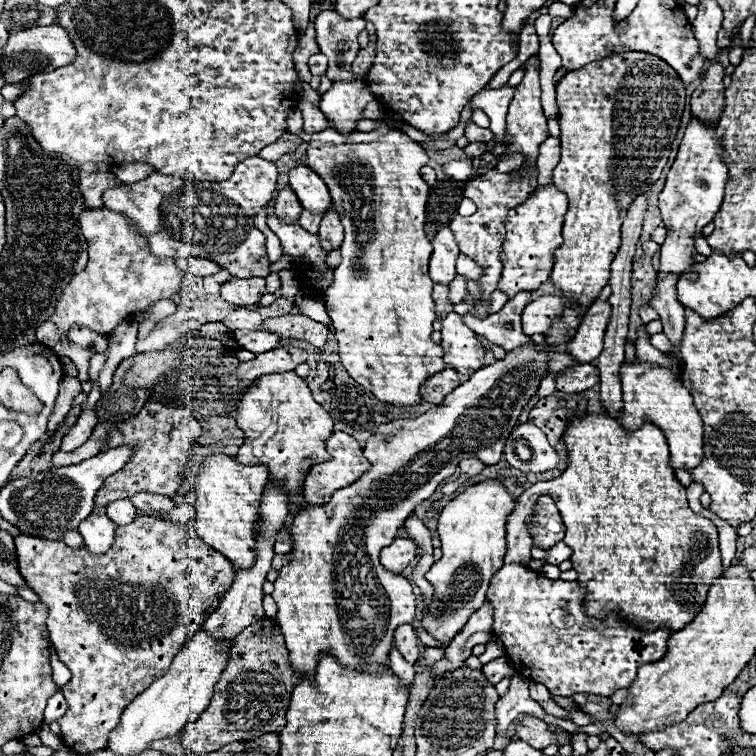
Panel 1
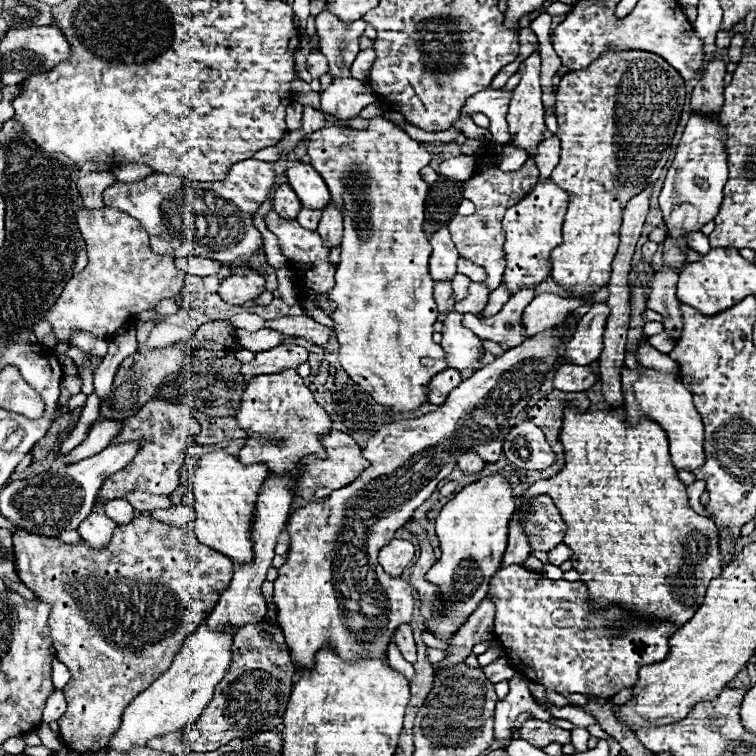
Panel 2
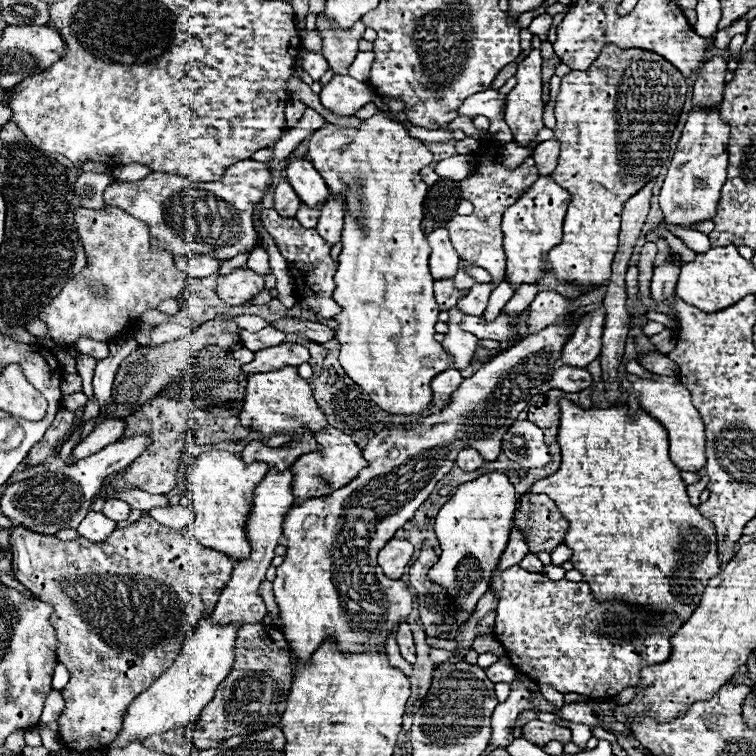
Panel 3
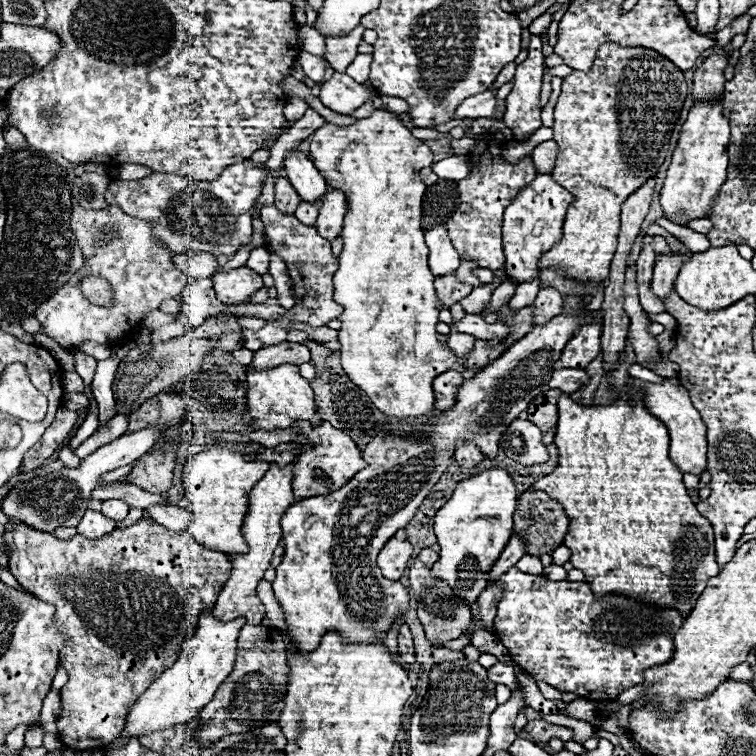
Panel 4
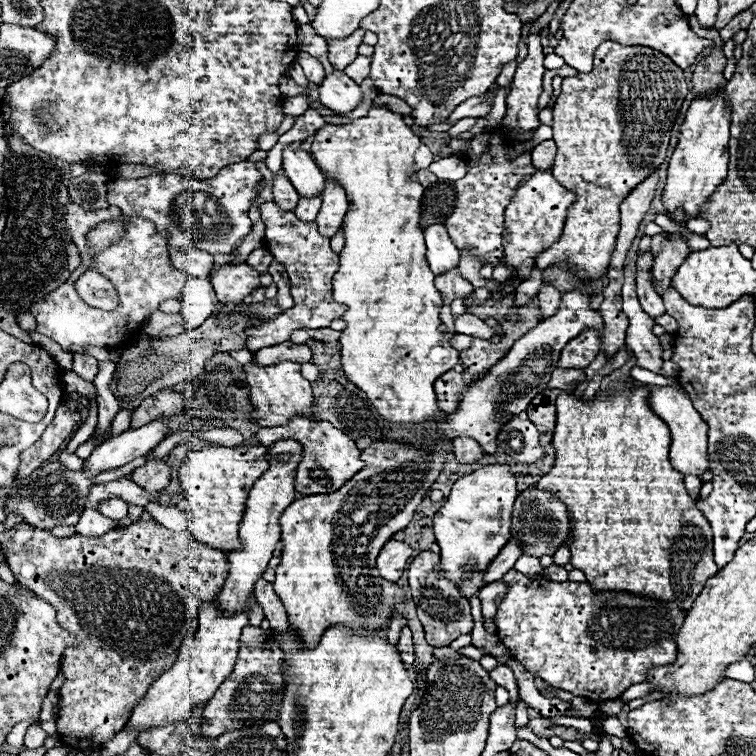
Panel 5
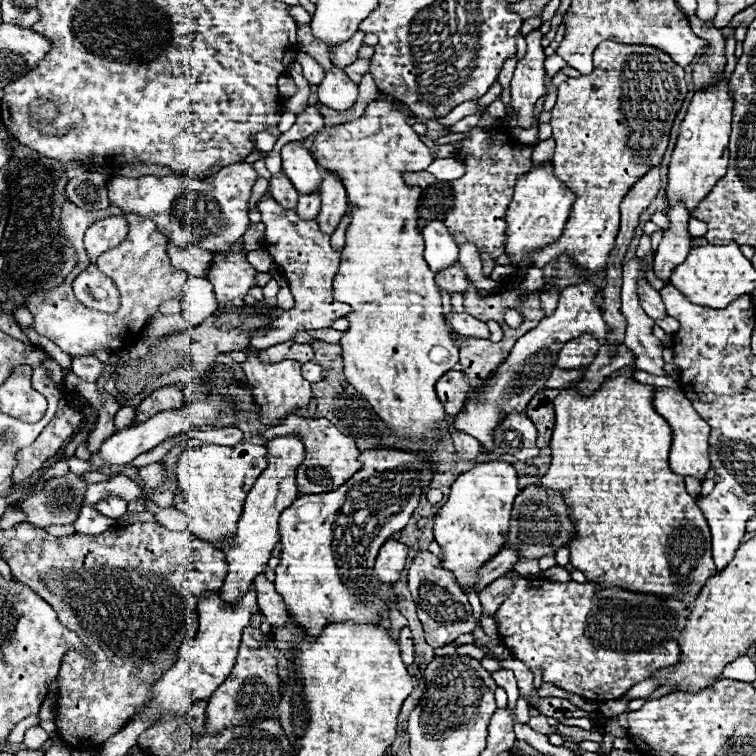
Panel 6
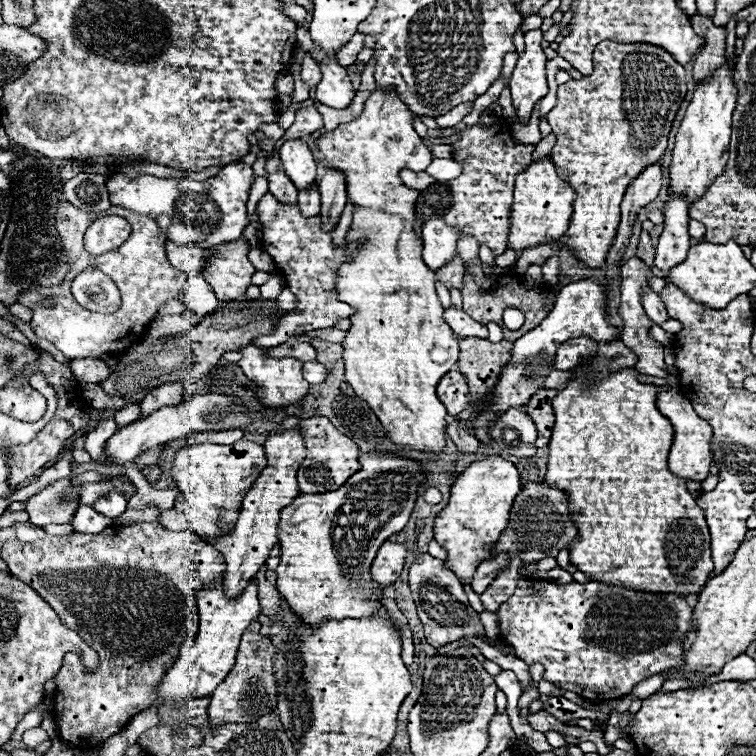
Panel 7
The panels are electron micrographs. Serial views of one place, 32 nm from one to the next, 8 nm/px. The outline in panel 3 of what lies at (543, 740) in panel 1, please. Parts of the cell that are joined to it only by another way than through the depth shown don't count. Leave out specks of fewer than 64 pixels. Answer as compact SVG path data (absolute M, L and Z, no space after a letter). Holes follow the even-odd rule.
M530 720L522 726L522 738L530 740L536 746L546 746L550 740L558 740L566 744L570 742L570 729L548 724L542 720Z

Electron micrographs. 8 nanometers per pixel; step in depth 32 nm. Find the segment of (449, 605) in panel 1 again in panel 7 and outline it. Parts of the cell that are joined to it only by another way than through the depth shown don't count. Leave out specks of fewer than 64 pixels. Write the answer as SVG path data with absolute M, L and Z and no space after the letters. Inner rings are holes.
M500 456L472 462L470 468L456 478L450 490L450 500L436 518L434 538L446 550L444 566L454 570L458 580L472 584L476 568L490 556L500 534L506 530L510 508L518 492L520 474L512 462Z

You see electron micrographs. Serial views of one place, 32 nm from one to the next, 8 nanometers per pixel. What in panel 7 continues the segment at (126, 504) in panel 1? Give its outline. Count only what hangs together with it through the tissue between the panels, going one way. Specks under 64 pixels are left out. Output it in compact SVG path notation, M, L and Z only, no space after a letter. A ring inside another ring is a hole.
M110 492L110 494L106 494L102 500L96 500L96 502L94 502L94 508L96 508L96 512L100 512L102 516L118 518L118 516L124 514L124 510L126 510L126 498L124 498L120 492Z

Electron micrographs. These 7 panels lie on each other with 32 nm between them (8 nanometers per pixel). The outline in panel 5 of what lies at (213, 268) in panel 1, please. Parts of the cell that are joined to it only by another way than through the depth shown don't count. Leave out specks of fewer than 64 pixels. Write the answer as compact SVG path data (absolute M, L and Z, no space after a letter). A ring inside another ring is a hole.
M190 248L186 252L170 250L170 258L176 268L184 270L188 276L194 276L194 278L208 278L210 272L216 268L214 256L198 248Z

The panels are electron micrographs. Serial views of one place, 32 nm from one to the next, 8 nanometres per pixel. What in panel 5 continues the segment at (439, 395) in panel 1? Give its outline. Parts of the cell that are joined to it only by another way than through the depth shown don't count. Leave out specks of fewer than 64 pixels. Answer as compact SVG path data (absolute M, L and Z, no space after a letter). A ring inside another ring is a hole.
M456 370L444 372L444 374L434 382L434 392L436 392L436 398L438 398L438 408L440 408L442 412L452 412L452 410L456 410L464 386L466 386L466 382L464 382L464 378L462 378L460 372L456 372Z

